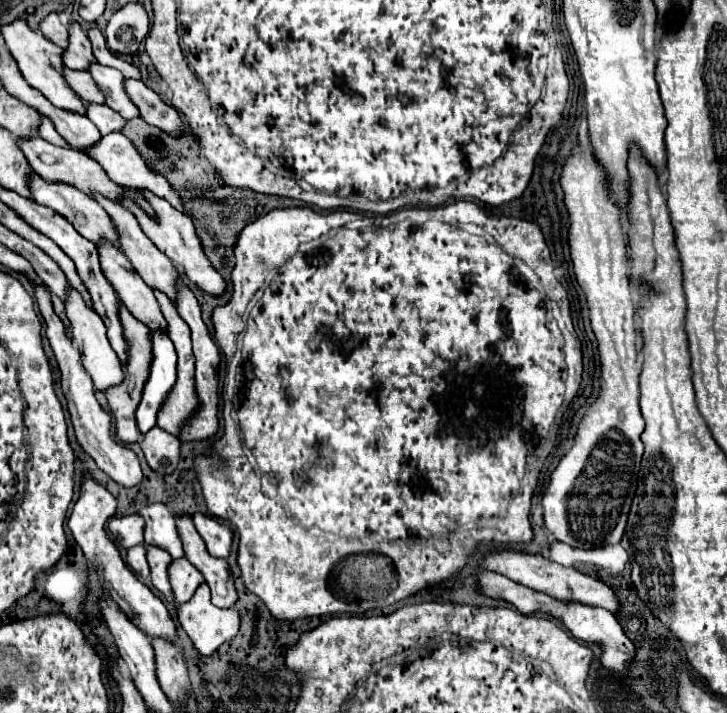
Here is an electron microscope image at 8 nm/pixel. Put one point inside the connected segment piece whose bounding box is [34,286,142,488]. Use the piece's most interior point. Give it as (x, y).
(93, 426)

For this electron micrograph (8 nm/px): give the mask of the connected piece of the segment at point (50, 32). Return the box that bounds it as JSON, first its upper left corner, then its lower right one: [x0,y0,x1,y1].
[40,14,68,48]

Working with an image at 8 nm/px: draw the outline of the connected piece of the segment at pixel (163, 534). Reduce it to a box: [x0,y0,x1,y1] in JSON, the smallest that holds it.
[140,504,184,560]

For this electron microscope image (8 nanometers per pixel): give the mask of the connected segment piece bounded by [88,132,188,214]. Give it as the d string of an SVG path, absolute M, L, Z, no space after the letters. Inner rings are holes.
M112 132L112 134L104 136L96 146L92 146L92 148L88 150L88 154L90 154L90 158L94 158L96 162L100 162L100 166L106 170L106 174L108 174L116 184L120 184L120 186L124 186L124 188L138 190L138 192L148 190L148 192L152 192L154 196L158 196L158 198L170 202L176 210L188 214L186 208L184 208L184 204L182 204L180 194L170 186L170 182L168 182L160 172L152 170L152 168L146 164L146 160L140 156L140 152L136 150L136 146L134 146L122 132Z

